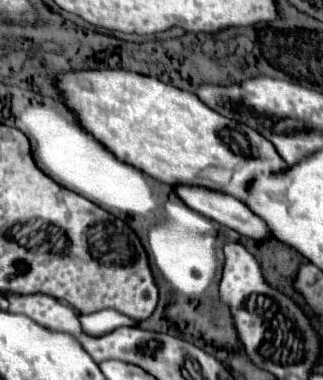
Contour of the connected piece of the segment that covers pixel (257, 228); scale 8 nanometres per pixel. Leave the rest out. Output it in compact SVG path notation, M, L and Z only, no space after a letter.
M175 187L177 195L193 207L197 213L237 231L239 235L245 235L255 241L265 241L273 239L273 231L265 221L259 219L245 203L237 201L231 195L219 193L219 191L209 191L203 187Z

